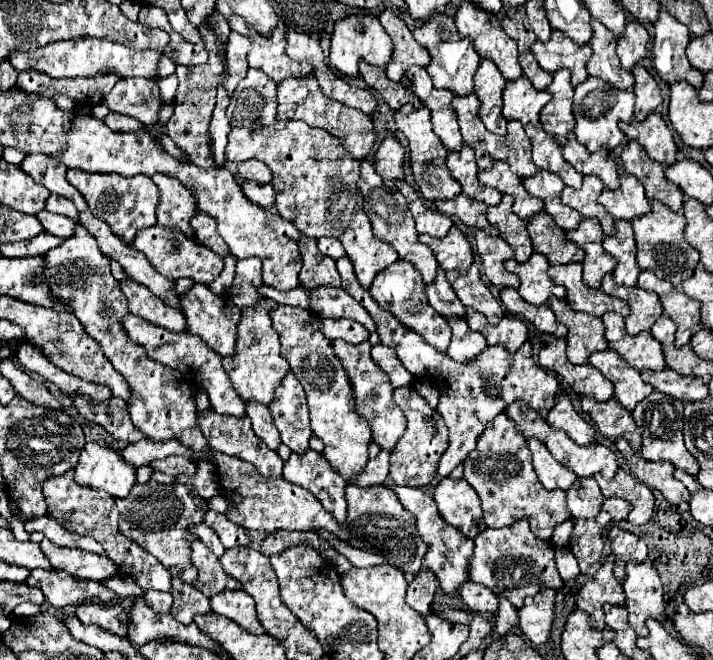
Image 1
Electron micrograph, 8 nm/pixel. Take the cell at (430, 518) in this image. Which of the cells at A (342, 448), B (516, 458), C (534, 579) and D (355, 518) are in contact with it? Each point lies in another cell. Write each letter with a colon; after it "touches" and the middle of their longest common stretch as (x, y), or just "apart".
A: apart
B: apart
C: touches (469, 559)
D: touches (414, 523)

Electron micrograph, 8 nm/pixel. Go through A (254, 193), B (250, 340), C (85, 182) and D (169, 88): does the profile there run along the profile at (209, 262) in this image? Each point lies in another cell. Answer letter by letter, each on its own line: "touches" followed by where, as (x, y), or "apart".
A: apart
B: apart
C: touches (139, 229)
D: apart

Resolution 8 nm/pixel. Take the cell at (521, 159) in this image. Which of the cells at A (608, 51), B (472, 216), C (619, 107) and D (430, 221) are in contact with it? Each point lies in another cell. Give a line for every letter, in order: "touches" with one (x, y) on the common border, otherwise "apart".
A: apart
B: apart
C: apart
D: apart

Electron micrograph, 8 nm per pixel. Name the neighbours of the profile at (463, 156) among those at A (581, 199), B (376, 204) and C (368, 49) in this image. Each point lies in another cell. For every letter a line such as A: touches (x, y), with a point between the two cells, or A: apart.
A: apart
B: apart
C: apart

